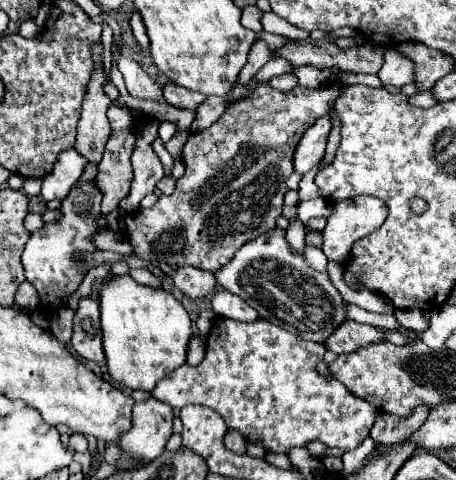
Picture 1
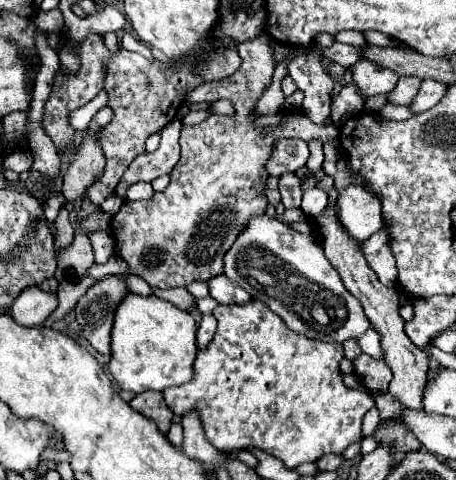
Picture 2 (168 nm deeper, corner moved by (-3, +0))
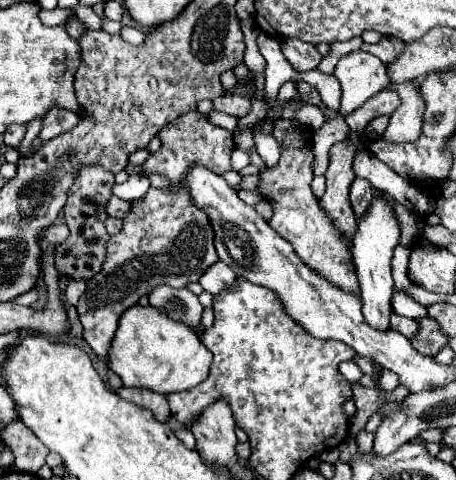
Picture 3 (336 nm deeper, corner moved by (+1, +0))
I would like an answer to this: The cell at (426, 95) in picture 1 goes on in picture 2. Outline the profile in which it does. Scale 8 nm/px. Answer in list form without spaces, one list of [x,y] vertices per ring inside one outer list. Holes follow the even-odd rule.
[[[385,105],[379,109],[377,113],[381,119],[387,119],[387,121],[405,121],[411,117],[411,109],[407,105],[399,107],[399,105]]]

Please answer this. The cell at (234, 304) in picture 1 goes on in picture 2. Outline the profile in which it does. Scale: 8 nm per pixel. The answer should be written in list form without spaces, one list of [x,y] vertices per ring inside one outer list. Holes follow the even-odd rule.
[[[217,275],[207,285],[209,285],[209,295],[221,305],[237,305],[237,303],[247,303],[251,299],[251,295],[241,285],[231,281],[227,275]]]

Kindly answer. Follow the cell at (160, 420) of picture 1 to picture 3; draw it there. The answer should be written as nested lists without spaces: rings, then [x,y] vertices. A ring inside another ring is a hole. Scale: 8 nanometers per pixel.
[[[121,387],[121,389],[117,391],[117,395],[123,397],[125,401],[129,401],[129,403],[135,403],[135,405],[139,405],[139,407],[143,407],[143,409],[153,411],[155,419],[161,421],[161,423],[165,423],[165,421],[169,419],[169,415],[171,415],[169,405],[167,405],[167,399],[165,399],[163,395],[159,395],[159,393],[155,393],[155,391]]]

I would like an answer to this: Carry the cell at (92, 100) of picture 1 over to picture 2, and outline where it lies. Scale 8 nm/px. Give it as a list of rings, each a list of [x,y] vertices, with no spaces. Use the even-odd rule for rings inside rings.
[[[85,131],[83,143],[77,149],[75,161],[67,169],[67,175],[63,177],[63,195],[69,201],[85,199],[87,189],[103,175],[105,159],[99,143],[95,141],[93,131]]]

